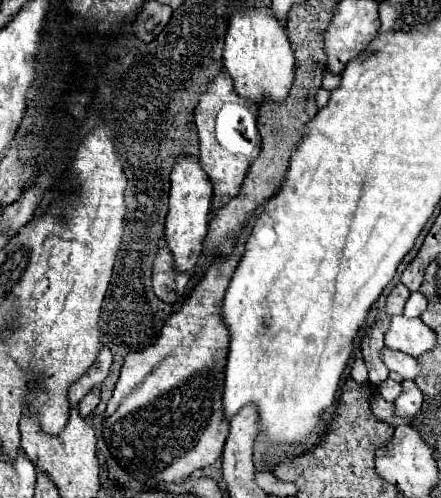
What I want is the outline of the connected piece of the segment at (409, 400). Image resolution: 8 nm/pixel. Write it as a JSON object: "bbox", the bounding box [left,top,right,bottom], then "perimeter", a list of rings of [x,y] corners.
{"bbox":[395,380,423,418],"perimeter":[[[403,380],[401,386],[403,386],[403,392],[395,400],[395,410],[397,410],[397,414],[413,418],[413,414],[417,414],[421,408],[423,394],[413,380]]]}

